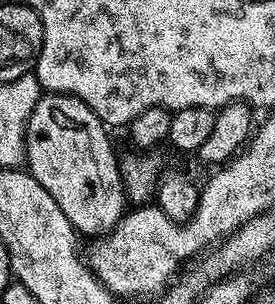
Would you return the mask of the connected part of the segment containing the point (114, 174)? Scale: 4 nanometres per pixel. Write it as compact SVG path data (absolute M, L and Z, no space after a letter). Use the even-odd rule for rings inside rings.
M41 94L34 113L30 113L24 134L27 170L58 201L58 209L66 213L73 231L81 236L99 237L116 227L126 213L124 183L120 179L120 163L108 140L109 128L86 105L73 95Z

